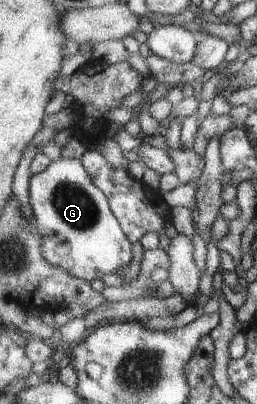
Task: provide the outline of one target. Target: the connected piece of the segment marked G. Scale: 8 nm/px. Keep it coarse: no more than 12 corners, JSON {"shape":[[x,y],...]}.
{"shape":[[80,159],[28,189],[48,262],[87,281],[132,243]]}

